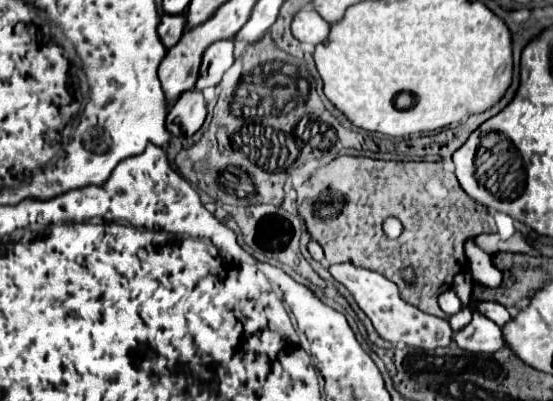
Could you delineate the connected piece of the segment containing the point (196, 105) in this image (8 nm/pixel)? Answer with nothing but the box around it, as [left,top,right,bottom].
[167,90,207,136]

